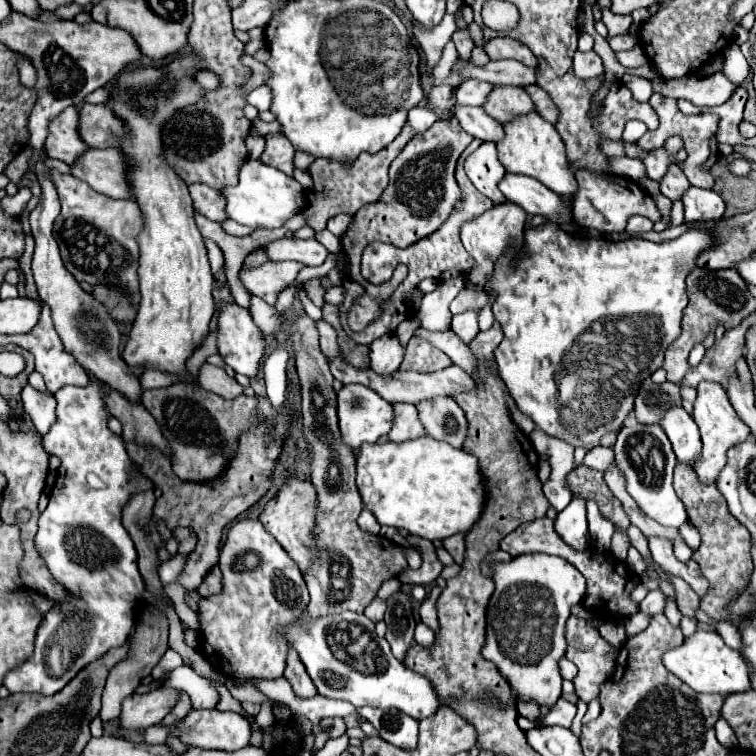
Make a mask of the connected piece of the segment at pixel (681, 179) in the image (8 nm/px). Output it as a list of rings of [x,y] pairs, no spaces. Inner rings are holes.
[[[671,164],[667,174],[659,180],[659,190],[661,194],[665,194],[669,200],[679,200],[681,194],[689,188],[691,184],[687,182],[687,178],[683,176],[681,168],[677,164]]]

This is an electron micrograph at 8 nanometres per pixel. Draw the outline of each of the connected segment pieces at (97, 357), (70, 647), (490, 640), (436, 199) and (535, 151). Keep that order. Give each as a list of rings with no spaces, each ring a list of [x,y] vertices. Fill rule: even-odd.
[[[45,154],[41,156],[41,160],[37,162],[37,168],[35,168],[35,174],[37,174],[39,180],[41,180],[43,196],[41,196],[37,208],[35,208],[35,210],[31,212],[31,216],[29,216],[31,232],[33,232],[33,238],[35,238],[35,254],[33,254],[33,266],[31,266],[31,268],[33,268],[33,276],[35,276],[35,284],[37,284],[39,298],[41,298],[41,302],[49,304],[51,314],[53,314],[55,330],[57,330],[57,334],[61,336],[63,346],[65,346],[67,350],[71,350],[71,354],[75,356],[75,360],[77,360],[79,364],[83,364],[87,372],[95,374],[97,380],[101,380],[101,382],[105,382],[107,386],[119,390],[119,392],[125,394],[129,400],[137,402],[139,396],[141,396],[139,378],[137,378],[135,372],[121,360],[121,354],[119,354],[121,336],[119,336],[119,328],[117,328],[117,324],[111,320],[111,316],[107,314],[105,306],[101,306],[101,302],[97,302],[89,292],[85,292],[85,290],[79,286],[79,282],[65,270],[65,266],[63,266],[63,262],[61,262],[57,242],[55,242],[55,238],[53,238],[53,234],[51,234],[51,230],[53,230],[53,220],[55,220],[57,214],[59,214],[59,198],[57,198],[57,190],[55,190],[55,186],[53,186],[51,180],[49,180],[49,168],[43,166],[43,158],[45,158]]]
[[[91,382],[91,384],[85,386],[85,388],[63,386],[63,388],[57,390],[53,396],[55,396],[55,400],[57,400],[57,422],[55,422],[55,424],[51,426],[51,430],[43,436],[43,448],[47,450],[47,454],[59,456],[59,458],[61,458],[61,466],[59,466],[59,470],[57,470],[55,488],[53,488],[53,492],[51,492],[51,496],[49,496],[49,506],[47,506],[47,510],[45,510],[45,512],[41,514],[41,518],[39,518],[39,532],[37,532],[35,542],[37,542],[37,548],[39,548],[39,552],[43,554],[43,558],[45,558],[47,568],[51,570],[51,574],[53,574],[67,590],[71,590],[73,594],[77,594],[77,598],[75,598],[73,602],[61,602],[57,608],[51,608],[51,610],[43,616],[43,622],[41,622],[41,626],[39,626],[39,630],[37,630],[35,652],[33,652],[33,656],[27,658],[27,660],[25,660],[21,666],[17,666],[15,670],[9,670],[7,676],[3,678],[3,686],[5,686],[11,694],[17,694],[17,692],[23,692],[23,694],[43,694],[43,696],[55,694],[55,692],[59,692],[69,680],[73,680],[75,674],[77,674],[83,666],[87,666],[89,662],[93,662],[93,660],[97,660],[99,656],[103,656],[109,648],[121,646],[121,644],[129,638],[129,634],[133,632],[133,626],[135,626],[135,610],[133,610],[133,608],[137,606],[137,602],[141,600],[141,594],[143,594],[143,590],[145,590],[143,578],[141,578],[141,574],[139,574],[139,570],[137,570],[137,552],[135,552],[135,546],[133,546],[133,540],[131,540],[129,532],[127,532],[125,526],[123,526],[123,518],[121,518],[121,516],[123,516],[123,508],[127,506],[127,502],[129,502],[129,498],[131,498],[131,490],[151,490],[151,488],[153,488],[153,482],[151,482],[147,476],[143,476],[143,474],[137,472],[137,466],[135,466],[135,462],[129,458],[123,440],[121,440],[119,436],[115,436],[115,434],[107,428],[107,418],[109,418],[109,414],[105,412],[103,388],[99,386],[99,382]],[[91,474],[95,474],[101,482],[105,482],[105,486],[103,486],[103,488],[93,488],[93,486],[89,484],[89,476],[91,476]]]
[[[523,554],[513,558],[511,562],[499,562],[493,564],[493,580],[495,580],[495,592],[491,596],[489,608],[487,608],[487,644],[481,650],[483,658],[495,662],[503,678],[513,688],[515,696],[523,702],[535,702],[541,710],[541,714],[547,714],[551,706],[561,696],[561,674],[557,660],[565,654],[565,622],[569,618],[569,610],[583,600],[583,594],[587,590],[583,574],[575,570],[567,560],[559,556],[547,556],[547,554]]]
[[[455,118],[437,120],[427,132],[411,138],[401,154],[393,160],[389,168],[389,186],[383,190],[377,202],[363,206],[355,216],[347,232],[341,236],[343,254],[347,258],[345,278],[361,284],[367,294],[363,294],[349,312],[351,330],[363,330],[373,318],[379,316],[379,302],[389,298],[393,290],[403,282],[403,266],[397,266],[391,280],[385,284],[371,284],[359,272],[361,254],[371,242],[387,242],[397,248],[407,248],[427,236],[431,236],[455,210],[457,200],[461,198],[459,184],[455,180],[455,166],[461,152],[471,144],[473,136],[469,136]]]
[[[531,112],[503,124],[503,130],[505,130],[505,136],[503,140],[497,142],[497,150],[499,150],[499,160],[507,168],[507,172],[531,176],[557,194],[567,194],[567,196],[575,194],[577,182],[569,170],[563,140],[559,138],[553,124],[543,120],[537,112]]]

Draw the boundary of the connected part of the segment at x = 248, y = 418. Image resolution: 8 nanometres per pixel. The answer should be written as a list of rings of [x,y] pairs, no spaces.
[[[171,384],[167,388],[145,392],[143,404],[151,416],[157,420],[163,436],[171,448],[173,472],[189,482],[201,482],[207,478],[217,478],[229,458],[237,450],[237,438],[255,422],[255,398],[237,396],[235,400],[225,400],[213,392],[203,390],[199,384]]]

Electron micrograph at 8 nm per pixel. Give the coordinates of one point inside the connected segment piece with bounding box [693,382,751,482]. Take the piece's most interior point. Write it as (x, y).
(721, 428)

